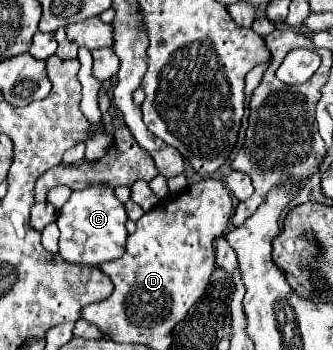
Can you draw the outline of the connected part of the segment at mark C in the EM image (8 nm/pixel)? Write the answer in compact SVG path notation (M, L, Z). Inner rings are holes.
M87 186L83 190L75 190L59 212L57 220L57 226L61 230L59 254L69 264L91 268L109 260L117 260L125 252L127 240L125 222L127 222L125 206L115 198L111 186Z

